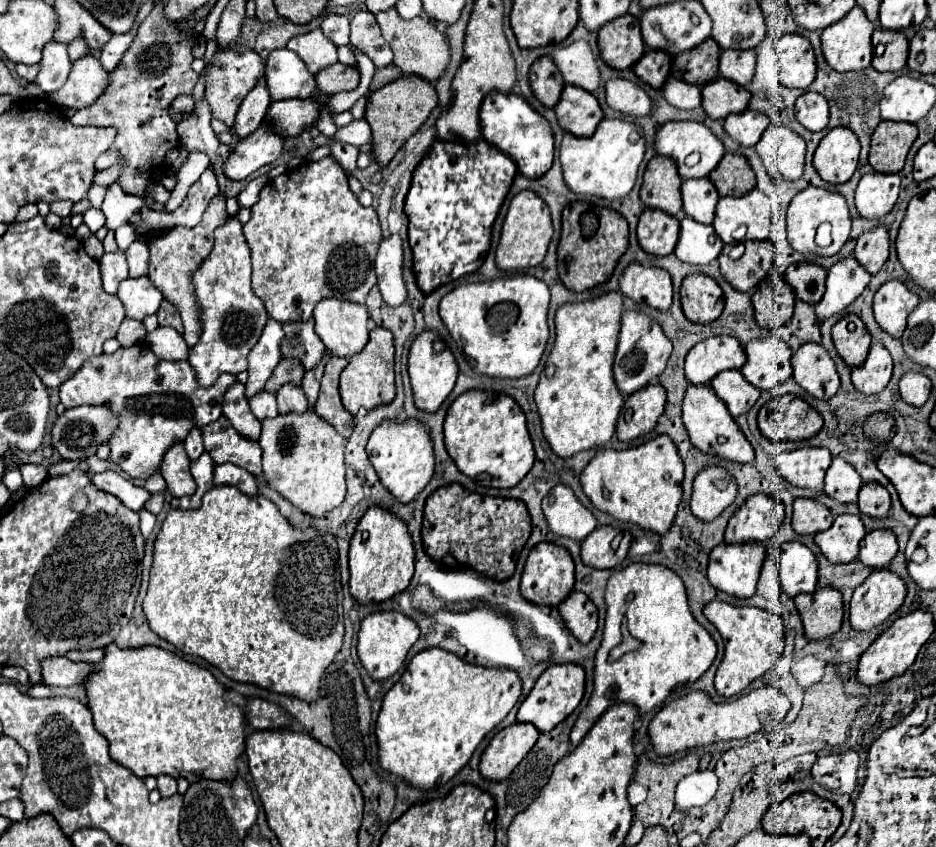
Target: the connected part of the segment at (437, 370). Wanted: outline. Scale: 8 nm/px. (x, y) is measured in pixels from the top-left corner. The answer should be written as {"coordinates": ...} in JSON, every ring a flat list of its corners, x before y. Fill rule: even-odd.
{"coordinates":[[424,331,412,343,410,357,408,357,408,373,410,373,410,385,412,385,416,407,424,413,436,413,444,403,444,399,454,389,454,383,458,377,458,365,454,361,452,351,446,349,446,345,440,341,438,333]]}

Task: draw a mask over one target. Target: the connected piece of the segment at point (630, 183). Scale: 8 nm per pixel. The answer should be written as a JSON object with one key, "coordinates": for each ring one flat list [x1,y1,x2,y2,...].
{"coordinates":[[602,119,596,133,588,139,566,133,560,145,560,163,566,187,576,195,594,195,606,201,622,199,632,191,642,157,642,129,620,119]]}

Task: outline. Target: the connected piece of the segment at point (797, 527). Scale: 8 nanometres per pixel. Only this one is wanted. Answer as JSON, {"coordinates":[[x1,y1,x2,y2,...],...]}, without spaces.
{"coordinates":[[796,499,794,501,794,515,792,515,792,529,798,535,816,535,826,531,832,525,832,513,812,501,812,499]]}

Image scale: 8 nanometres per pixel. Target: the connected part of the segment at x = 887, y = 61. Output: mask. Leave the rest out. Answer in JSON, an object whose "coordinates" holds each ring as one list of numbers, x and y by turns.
{"coordinates":[[878,27,872,35,872,45,882,43,886,51,880,57,872,59,872,67,880,73,896,73,904,69,908,57,908,41,902,31,888,31]]}

